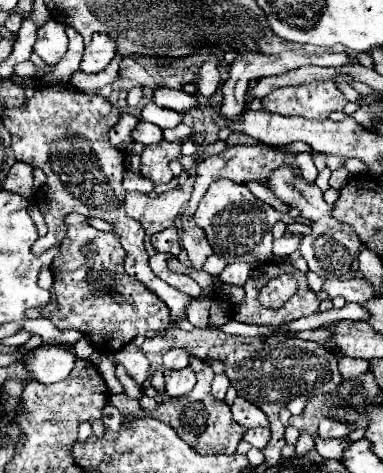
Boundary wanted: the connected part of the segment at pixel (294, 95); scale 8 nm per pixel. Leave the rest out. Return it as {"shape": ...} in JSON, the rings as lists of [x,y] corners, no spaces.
{"shape":[[[312,82],[282,88],[282,98],[262,98],[262,108],[276,114],[326,120],[328,114],[344,110],[348,100],[332,82]]]}

